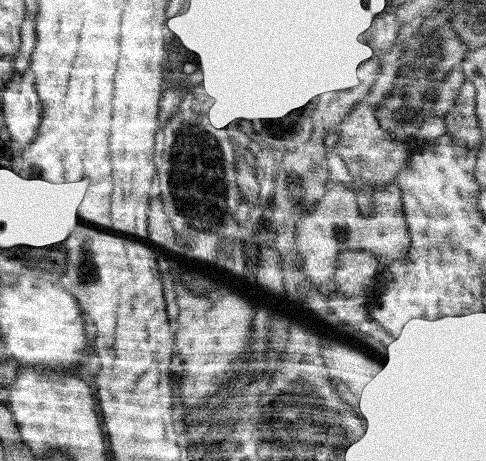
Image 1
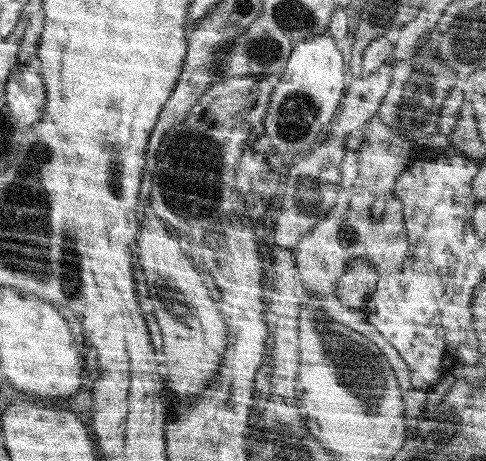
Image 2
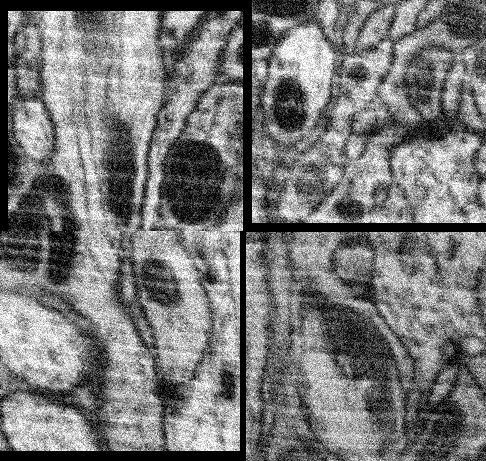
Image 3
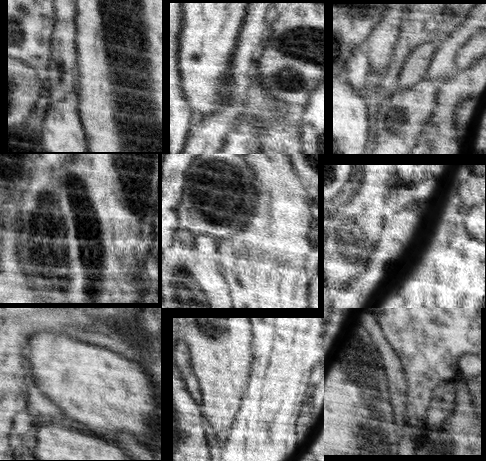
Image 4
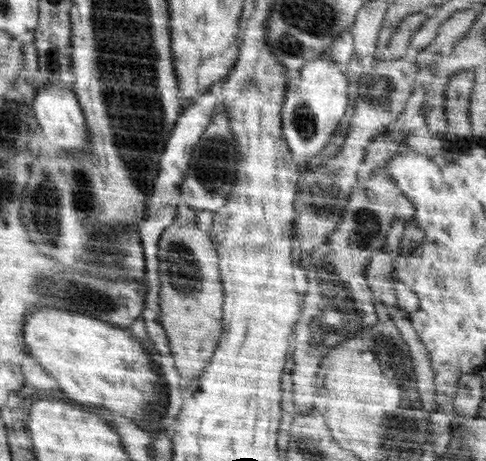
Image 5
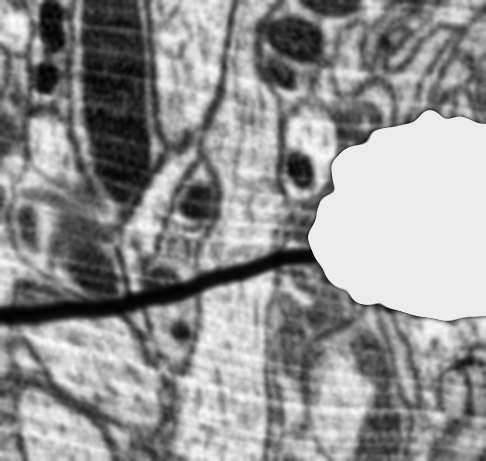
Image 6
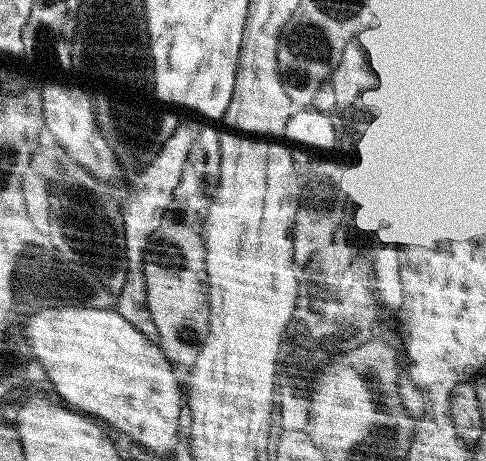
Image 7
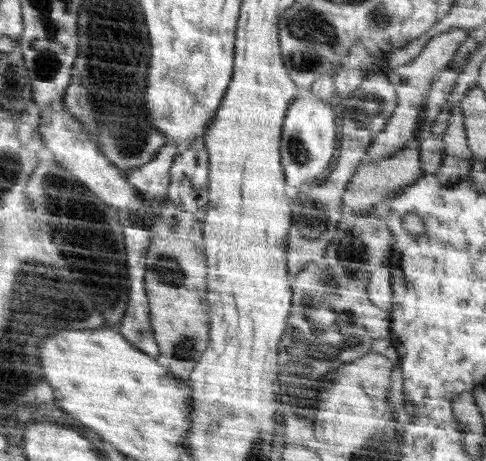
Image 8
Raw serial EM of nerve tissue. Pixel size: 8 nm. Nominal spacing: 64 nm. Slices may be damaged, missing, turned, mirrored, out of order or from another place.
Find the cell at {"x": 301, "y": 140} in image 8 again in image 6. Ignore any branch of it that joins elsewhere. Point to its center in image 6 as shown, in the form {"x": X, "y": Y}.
{"x": 312, "y": 146}

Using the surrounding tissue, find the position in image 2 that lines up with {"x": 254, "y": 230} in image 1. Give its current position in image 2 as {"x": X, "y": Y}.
{"x": 259, "y": 230}

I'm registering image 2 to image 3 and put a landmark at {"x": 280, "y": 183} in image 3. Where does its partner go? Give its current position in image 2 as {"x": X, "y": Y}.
{"x": 276, "y": 201}

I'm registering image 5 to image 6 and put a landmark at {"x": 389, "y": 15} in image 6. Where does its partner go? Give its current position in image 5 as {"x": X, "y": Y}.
{"x": 409, "y": 0}

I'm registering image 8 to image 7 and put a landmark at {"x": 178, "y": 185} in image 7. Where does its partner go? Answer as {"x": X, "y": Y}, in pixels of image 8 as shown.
{"x": 173, "y": 187}

